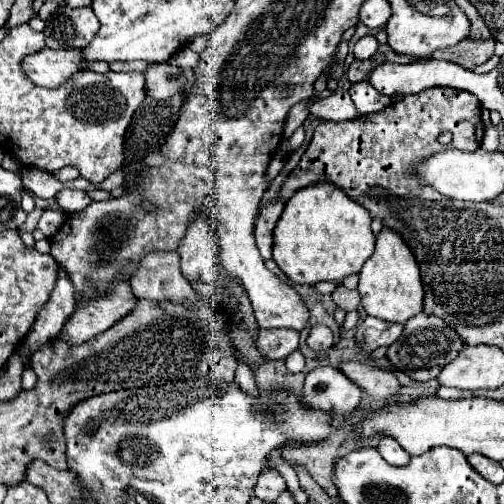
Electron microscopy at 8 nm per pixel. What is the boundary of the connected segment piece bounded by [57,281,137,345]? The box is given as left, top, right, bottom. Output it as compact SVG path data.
M115 281L111 291L95 301L89 301L83 307L77 307L67 319L57 339L69 345L81 345L93 339L95 335L113 327L119 319L129 315L137 305L137 299L131 293L131 287L123 281Z

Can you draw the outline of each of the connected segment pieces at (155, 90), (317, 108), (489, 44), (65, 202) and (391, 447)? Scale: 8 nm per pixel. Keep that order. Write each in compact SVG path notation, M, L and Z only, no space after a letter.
M159 63L159 65L149 65L145 69L145 91L149 97L161 101L173 97L183 89L185 89L185 77L179 67L173 67L169 63Z
M343 89L335 91L327 99L313 99L313 103L309 105L309 113L325 121L349 121L359 117L357 107L351 103L349 91Z
M463 39L455 47L449 49L439 49L427 55L427 59L445 59L463 65L465 69L471 69L475 65L481 65L493 57L493 47L495 39Z
M73 189L59 191L55 195L55 201L59 203L59 207L65 213L79 213L79 211L83 211L83 207L87 207L91 203L91 199L85 191L73 191Z
M381 439L379 443L379 453L381 457L389 463L389 465L407 465L411 461L411 455L407 451L401 449L399 443L395 443L395 439Z

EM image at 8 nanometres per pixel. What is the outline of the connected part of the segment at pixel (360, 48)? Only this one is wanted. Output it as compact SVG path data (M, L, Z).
M365 35L365 37L361 37L361 39L355 43L353 55L355 55L355 59L369 59L369 57L375 55L377 47L379 47L379 45L377 45L377 39L375 39L373 35Z

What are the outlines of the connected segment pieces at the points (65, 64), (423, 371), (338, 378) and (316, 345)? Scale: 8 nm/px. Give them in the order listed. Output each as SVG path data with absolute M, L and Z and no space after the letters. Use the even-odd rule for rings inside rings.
M43 49L23 59L23 73L35 85L59 87L73 73L79 71L79 61L81 61L79 49L71 49L71 51Z
M419 313L419 315L415 315L415 319L409 319L405 323L403 335L389 347L387 357L391 359L391 363L397 369L407 373L411 379L429 381L429 379L435 379L439 375L439 371L447 363L451 363L451 359L455 359L455 355L459 355L463 345L465 345L463 339L459 339L455 329L451 329L443 319L439 319L435 315Z
M317 367L309 371L303 385L303 401L331 413L353 411L361 401L361 393L361 387L351 383L351 379L335 367Z
M313 325L307 337L307 345L313 351L321 351L321 349L329 349L333 345L333 331L327 325Z

